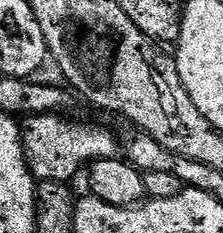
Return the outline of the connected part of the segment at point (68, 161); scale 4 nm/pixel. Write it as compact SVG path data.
M62 114L28 116L21 121L22 149L26 155L26 165L35 181L73 181L78 171L85 169L94 160L112 160L119 155L120 140L106 128L98 124L81 124L78 120L65 120Z

